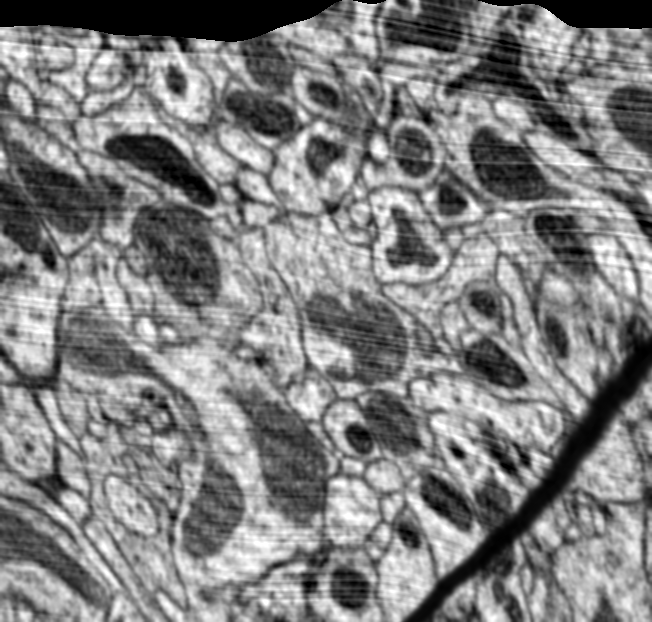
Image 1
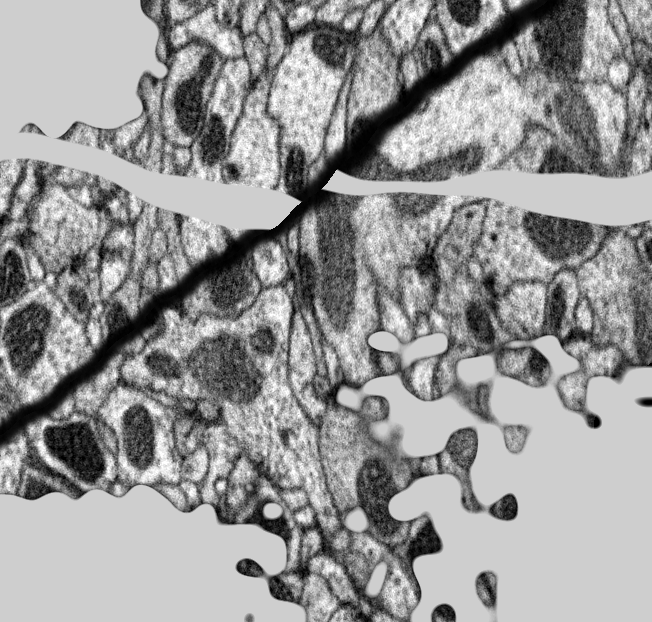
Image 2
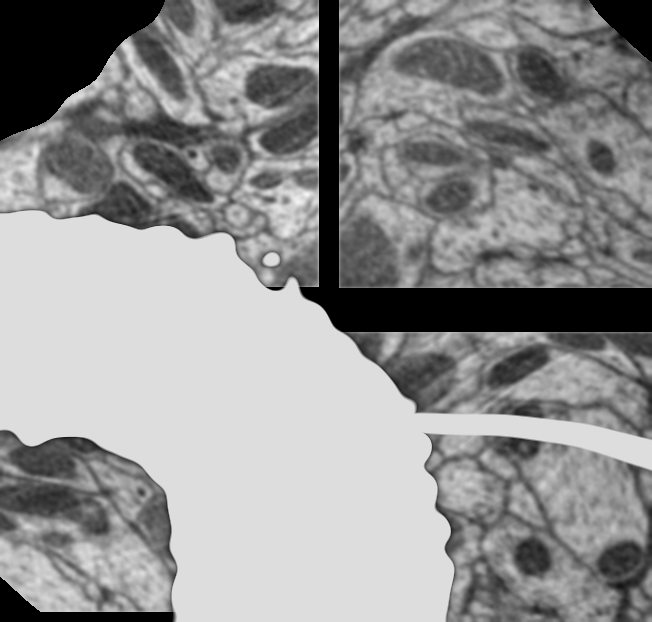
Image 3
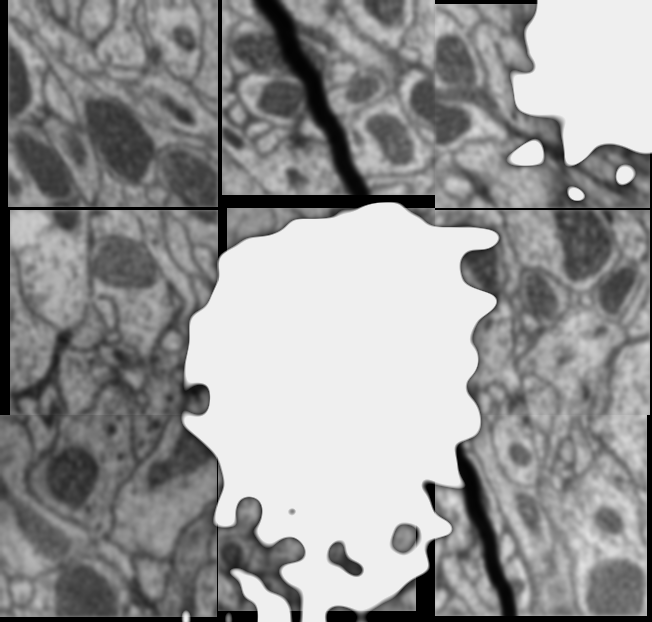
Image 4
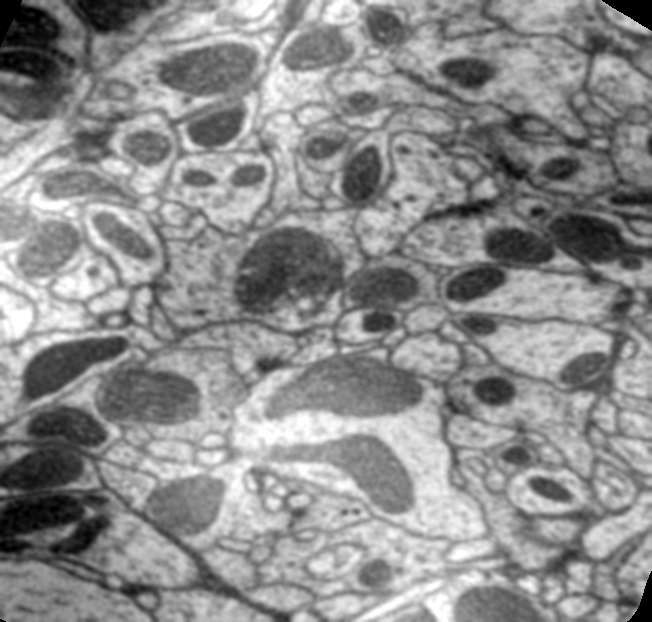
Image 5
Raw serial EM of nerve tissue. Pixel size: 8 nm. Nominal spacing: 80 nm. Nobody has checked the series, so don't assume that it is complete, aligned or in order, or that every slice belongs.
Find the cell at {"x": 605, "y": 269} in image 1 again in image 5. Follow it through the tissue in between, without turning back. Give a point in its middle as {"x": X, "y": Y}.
{"x": 338, "y": 11}

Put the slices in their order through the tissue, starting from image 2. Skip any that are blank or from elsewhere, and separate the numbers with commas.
2, 4, 3, 5, 1

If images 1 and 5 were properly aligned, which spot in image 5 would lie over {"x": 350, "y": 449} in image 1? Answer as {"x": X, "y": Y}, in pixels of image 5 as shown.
{"x": 378, "y": 335}

